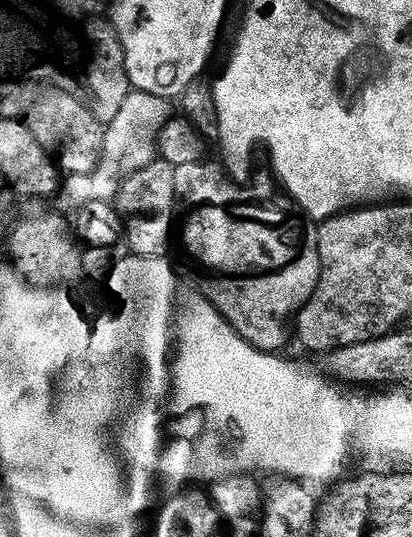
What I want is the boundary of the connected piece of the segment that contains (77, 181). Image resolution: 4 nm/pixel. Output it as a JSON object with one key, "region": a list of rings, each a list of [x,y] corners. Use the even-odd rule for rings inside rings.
{"region":[[[131,90],[130,96],[118,111],[109,116],[106,123],[106,140],[99,163],[85,175],[67,174],[60,183],[60,194],[67,199],[67,204],[77,205],[84,201],[113,200],[122,179],[136,169],[148,165],[156,158],[158,134],[166,128],[172,118],[171,100],[165,95],[153,95],[148,91]]]}

